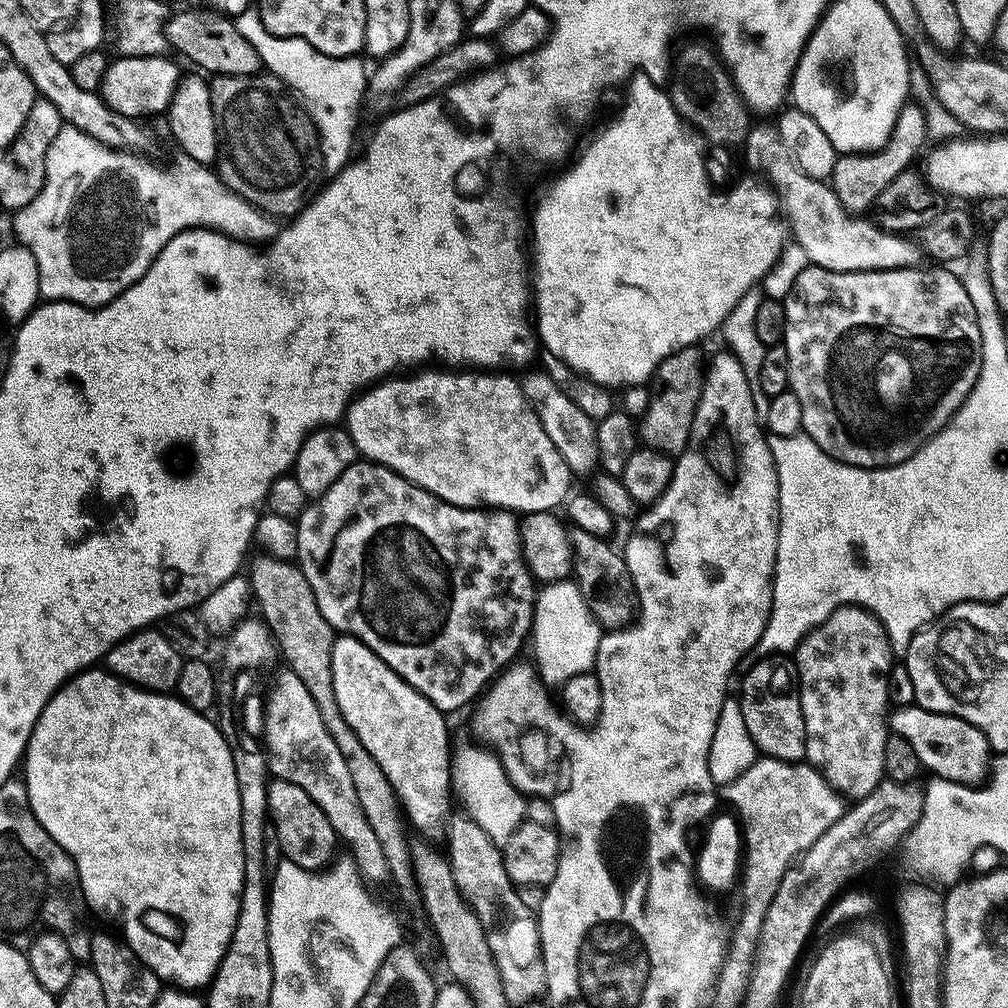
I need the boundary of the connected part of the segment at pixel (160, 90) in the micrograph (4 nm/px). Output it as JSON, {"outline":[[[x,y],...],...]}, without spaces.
{"outline":[[[167,55],[158,56],[126,56],[120,60],[113,59],[106,70],[106,78],[102,80],[98,95],[108,103],[112,109],[123,116],[145,118],[155,112],[167,113],[168,104],[180,85],[182,71]]]}

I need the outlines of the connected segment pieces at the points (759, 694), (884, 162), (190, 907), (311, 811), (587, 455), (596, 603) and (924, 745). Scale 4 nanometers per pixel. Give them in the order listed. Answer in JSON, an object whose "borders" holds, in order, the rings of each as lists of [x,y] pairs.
{"borders":[[[[783,655],[765,656],[755,661],[757,664],[744,676],[740,684],[740,709],[742,719],[746,722],[746,730],[750,730],[750,738],[754,742],[757,753],[761,757],[774,760],[803,761],[806,757],[806,722],[802,718],[800,705],[800,685],[796,679],[796,669],[791,659]]],[[[909,102],[898,114],[898,122],[894,122],[894,130],[890,138],[875,152],[859,154],[840,154],[836,157],[836,165],[830,177],[832,188],[838,194],[842,206],[849,214],[864,214],[875,205],[878,194],[898,178],[898,174],[909,171],[913,167],[912,159],[925,151],[924,143],[929,143],[928,126],[925,112],[919,103]]],[[[93,666],[66,681],[46,702],[38,722],[32,727],[27,749],[22,757],[22,779],[28,789],[32,813],[38,822],[70,854],[76,864],[85,905],[100,916],[109,916],[120,923],[122,939],[138,954],[140,961],[161,981],[180,990],[200,990],[211,985],[218,966],[230,946],[234,922],[244,885],[244,855],[242,854],[242,802],[238,802],[238,778],[234,774],[233,745],[226,742],[219,727],[207,720],[203,711],[196,711],[188,703],[172,694],[149,692],[121,680],[113,672]]],[[[269,779],[268,815],[278,832],[283,859],[294,862],[294,866],[302,866],[307,872],[319,872],[333,863],[336,844],[338,848],[334,826],[330,826],[330,818],[322,814],[322,806],[318,806],[318,802],[314,802],[314,798],[310,798],[302,786],[294,786],[294,782],[285,780]]],[[[543,370],[521,375],[519,382],[522,394],[530,402],[534,414],[538,414],[538,422],[542,422],[542,430],[546,430],[558,454],[562,454],[566,466],[573,474],[595,473],[599,465],[596,424],[578,407],[578,402],[571,400],[558,386],[558,382],[554,382],[554,378],[550,378]]],[[[575,526],[569,527],[567,531],[568,541],[572,543],[572,576],[580,585],[586,606],[600,623],[601,629],[627,628],[634,619],[637,602],[632,591],[630,570],[623,555],[617,549],[615,552],[605,537],[586,534],[586,530]]],[[[919,706],[896,708],[890,716],[890,728],[895,735],[910,742],[910,750],[918,754],[921,769],[928,771],[929,768],[933,777],[976,786],[989,775],[988,739],[982,734],[982,730],[970,726],[970,722],[962,718],[943,716],[940,712],[931,712]]]]}

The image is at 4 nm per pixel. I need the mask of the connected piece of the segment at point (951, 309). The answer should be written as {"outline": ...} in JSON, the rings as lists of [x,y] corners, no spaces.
{"outline":[[[809,263],[808,268],[798,274],[798,282],[794,282],[790,294],[784,297],[782,303],[786,310],[786,330],[782,343],[788,359],[789,389],[798,398],[798,402],[802,402],[802,432],[818,442],[818,446],[822,446],[822,450],[826,450],[826,454],[835,460],[855,468],[893,468],[906,462],[906,458],[914,455],[927,440],[947,426],[953,414],[963,406],[974,382],[978,382],[982,342],[970,294],[966,294],[966,286],[959,275],[947,272],[944,266],[934,267],[930,272],[922,272],[919,267],[873,272],[835,272]]]}

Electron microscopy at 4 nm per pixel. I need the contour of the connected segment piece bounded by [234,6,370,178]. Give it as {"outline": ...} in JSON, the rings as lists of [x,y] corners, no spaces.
{"outline":[[[250,6],[239,13],[234,23],[242,38],[246,38],[246,42],[258,50],[261,65],[295,93],[308,117],[315,122],[316,132],[320,136],[320,166],[323,175],[335,178],[354,156],[352,139],[356,136],[360,103],[368,92],[369,69],[364,69],[359,55],[327,56],[297,36],[270,34],[255,7]]]}

